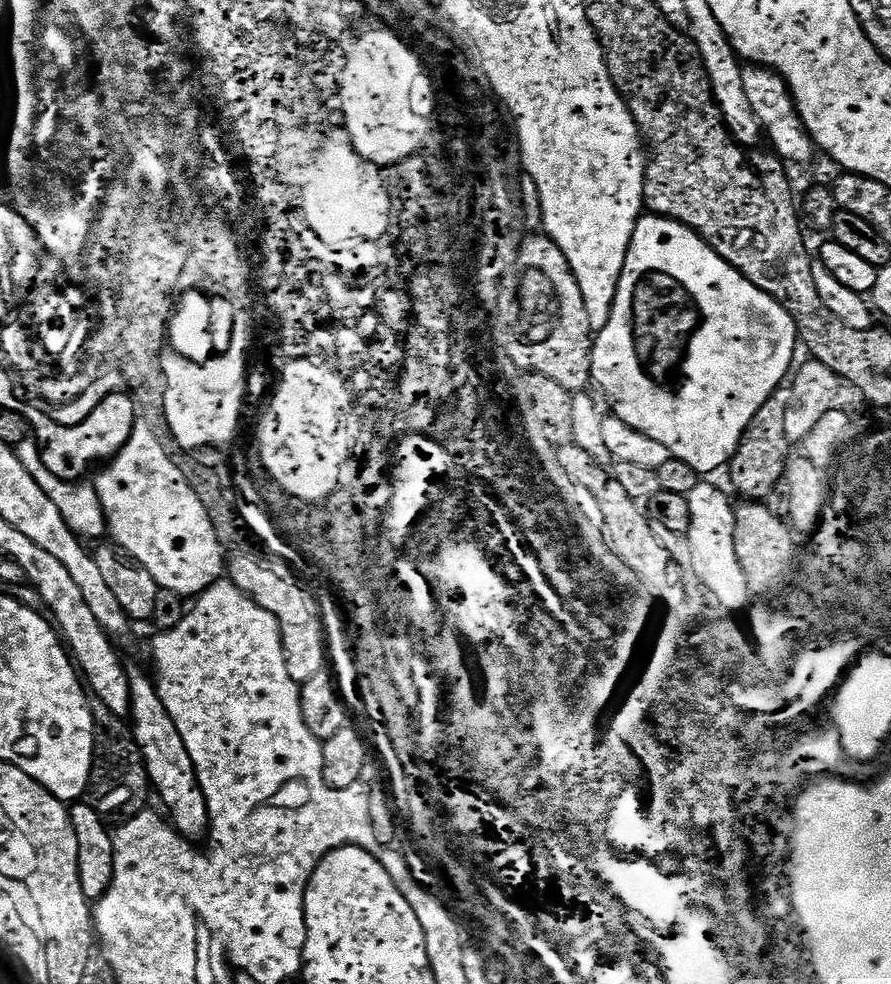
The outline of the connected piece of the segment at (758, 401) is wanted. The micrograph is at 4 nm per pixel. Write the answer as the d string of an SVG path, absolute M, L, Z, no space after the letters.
M644 214L636 224L626 262L620 271L610 322L606 322L604 329L594 336L592 378L597 385L600 383L605 398L612 403L611 411L622 422L626 422L626 426L646 434L646 438L654 438L654 442L662 442L671 459L686 462L686 466L694 466L696 472L707 474L716 472L719 468L721 471L727 465L735 454L736 447L740 445L742 434L750 426L754 414L776 393L777 388L789 379L794 368L792 359L796 356L796 348L798 349L798 337L794 322L788 311L774 298L770 298L770 294L758 290L754 282L747 280L737 268L730 266L730 262L723 260L692 228L665 216Z

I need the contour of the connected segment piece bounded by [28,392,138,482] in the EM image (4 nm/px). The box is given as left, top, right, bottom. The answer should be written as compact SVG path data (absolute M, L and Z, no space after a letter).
M112 392L81 424L71 424L71 422L59 424L53 420L44 420L37 417L35 420L28 420L28 426L31 435L35 437L37 445L40 448L42 462L45 463L49 472L64 481L76 482L81 478L87 477L84 475L86 475L99 460L108 462L119 454L122 448L126 446L127 440L134 430L137 417L138 405L135 399L128 394L127 396L123 396L120 392Z

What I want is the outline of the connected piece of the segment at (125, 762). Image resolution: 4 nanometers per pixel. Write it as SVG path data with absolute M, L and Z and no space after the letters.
M93 699L91 705L92 717L96 723L96 745L87 795L95 812L103 816L109 825L119 826L149 807L150 781L146 762L129 721L114 714L114 710L109 710L101 700Z

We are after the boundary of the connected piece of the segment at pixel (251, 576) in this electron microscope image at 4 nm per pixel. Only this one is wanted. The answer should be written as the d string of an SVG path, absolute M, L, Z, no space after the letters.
M240 552L227 561L226 568L244 570L246 595L264 596L262 610L270 610L280 627L290 678L298 685L310 682L314 674L325 671L326 639L317 599L303 583L296 581L297 573L284 560L271 555L259 556L256 552Z

